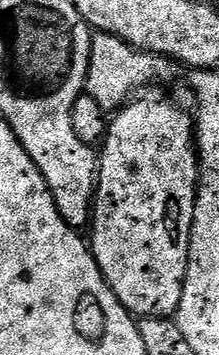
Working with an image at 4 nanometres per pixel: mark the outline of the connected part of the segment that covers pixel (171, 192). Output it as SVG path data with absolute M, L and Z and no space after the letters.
M139 97L130 100L110 120L109 131L99 149L97 194L93 197L91 214L91 248L111 291L115 291L128 313L137 319L173 317L183 295L189 266L189 240L201 176L195 121L190 110L188 113L180 109L165 97Z

